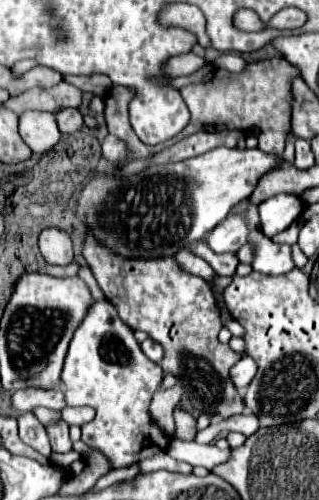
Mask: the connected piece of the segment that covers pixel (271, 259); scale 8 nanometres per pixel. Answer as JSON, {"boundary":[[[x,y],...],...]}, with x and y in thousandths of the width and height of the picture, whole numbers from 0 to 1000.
{"boundary":[[[759,402],[746,414],[727,418],[727,426],[771,426],[777,434],[777,454],[784,454],[777,482],[796,486],[803,494],[803,514],[790,526],[796,542],[834,550],[884,550],[928,534],[915,522],[909,490],[871,490],[815,462],[809,414],[796,406]]]}

